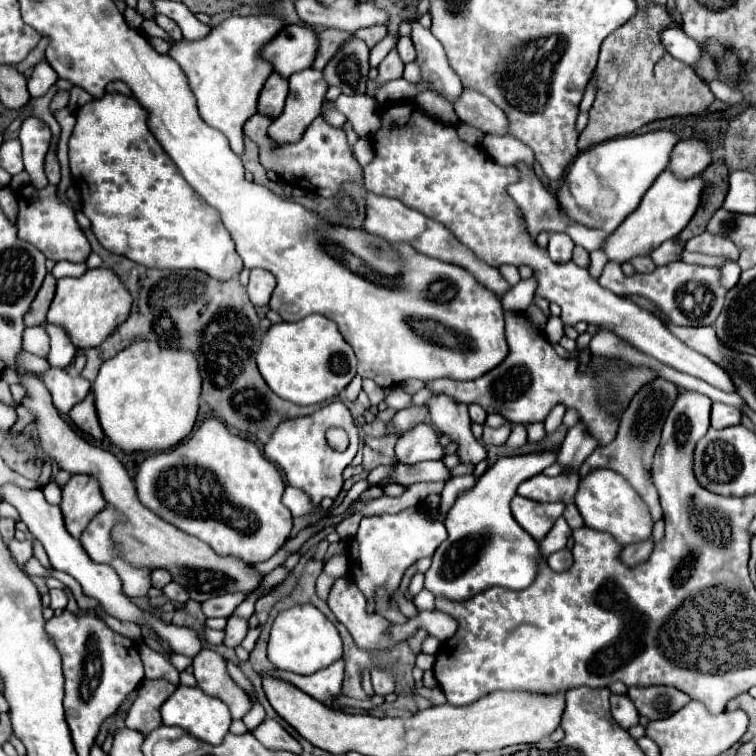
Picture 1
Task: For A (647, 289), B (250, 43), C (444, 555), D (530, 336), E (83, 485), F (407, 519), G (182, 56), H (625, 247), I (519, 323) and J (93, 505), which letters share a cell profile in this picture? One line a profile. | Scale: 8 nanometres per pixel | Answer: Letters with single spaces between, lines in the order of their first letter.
A
B G
C
D I
E J
F
H

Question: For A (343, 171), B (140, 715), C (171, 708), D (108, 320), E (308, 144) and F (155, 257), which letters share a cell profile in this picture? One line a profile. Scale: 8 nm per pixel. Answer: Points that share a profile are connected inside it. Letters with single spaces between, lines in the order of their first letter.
A E
B
C
D
F

